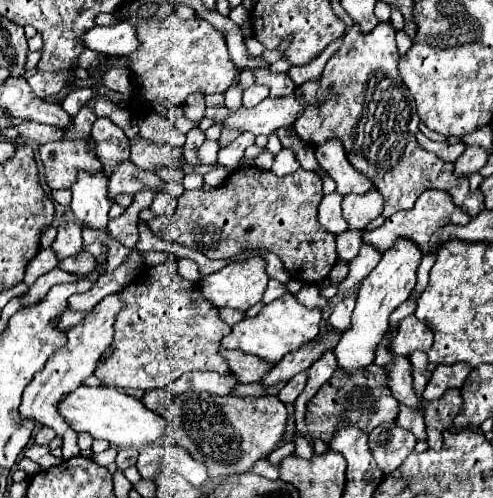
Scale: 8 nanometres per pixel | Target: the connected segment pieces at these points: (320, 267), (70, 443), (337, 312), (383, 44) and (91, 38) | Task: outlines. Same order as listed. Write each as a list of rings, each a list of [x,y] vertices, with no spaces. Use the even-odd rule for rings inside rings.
[[[244,166],[210,192],[186,190],[172,216],[154,216],[146,224],[154,234],[200,250],[210,260],[226,260],[254,248],[274,252],[294,280],[318,284],[338,262],[334,234],[322,230],[316,218],[320,200],[322,182],[316,172],[296,170],[280,178],[268,170]]]
[[[120,294],[116,296],[106,296],[94,310],[90,316],[86,316],[80,324],[72,326],[66,332],[66,346],[62,346],[60,350],[56,350],[56,354],[52,354],[52,358],[46,362],[44,370],[40,370],[34,380],[32,386],[28,386],[24,390],[22,396],[22,404],[20,404],[20,416],[22,418],[32,418],[34,424],[42,424],[48,428],[54,428],[56,434],[60,434],[63,439],[62,455],[64,460],[69,460],[74,456],[80,455],[78,446],[78,433],[72,430],[66,423],[64,418],[58,414],[58,402],[62,400],[64,394],[68,394],[70,390],[76,390],[90,374],[94,374],[96,366],[98,366],[98,358],[100,354],[112,344],[112,324],[114,324],[114,316],[118,314],[118,310],[124,304],[120,302]]]
[[[356,292],[348,294],[342,302],[336,304],[334,312],[330,314],[330,324],[334,324],[340,330],[348,330],[350,328],[350,316],[352,316],[352,310],[354,310],[354,304],[356,304],[356,296],[358,296]]]
[[[384,22],[368,34],[352,26],[344,34],[336,54],[326,62],[322,78],[300,86],[308,106],[294,122],[294,130],[310,146],[320,146],[328,138],[340,138],[350,164],[368,176],[376,190],[384,196],[384,218],[390,218],[398,210],[412,208],[416,198],[426,190],[444,190],[452,196],[456,206],[462,206],[470,192],[468,178],[460,178],[454,172],[452,162],[442,162],[436,154],[422,150],[416,142],[420,118],[414,98],[398,74],[394,36],[396,32],[392,24]],[[316,98],[326,98],[326,102],[316,108],[312,106]]]
[[[124,20],[112,26],[94,26],[82,38],[84,46],[108,56],[128,56],[138,48],[134,26]]]

